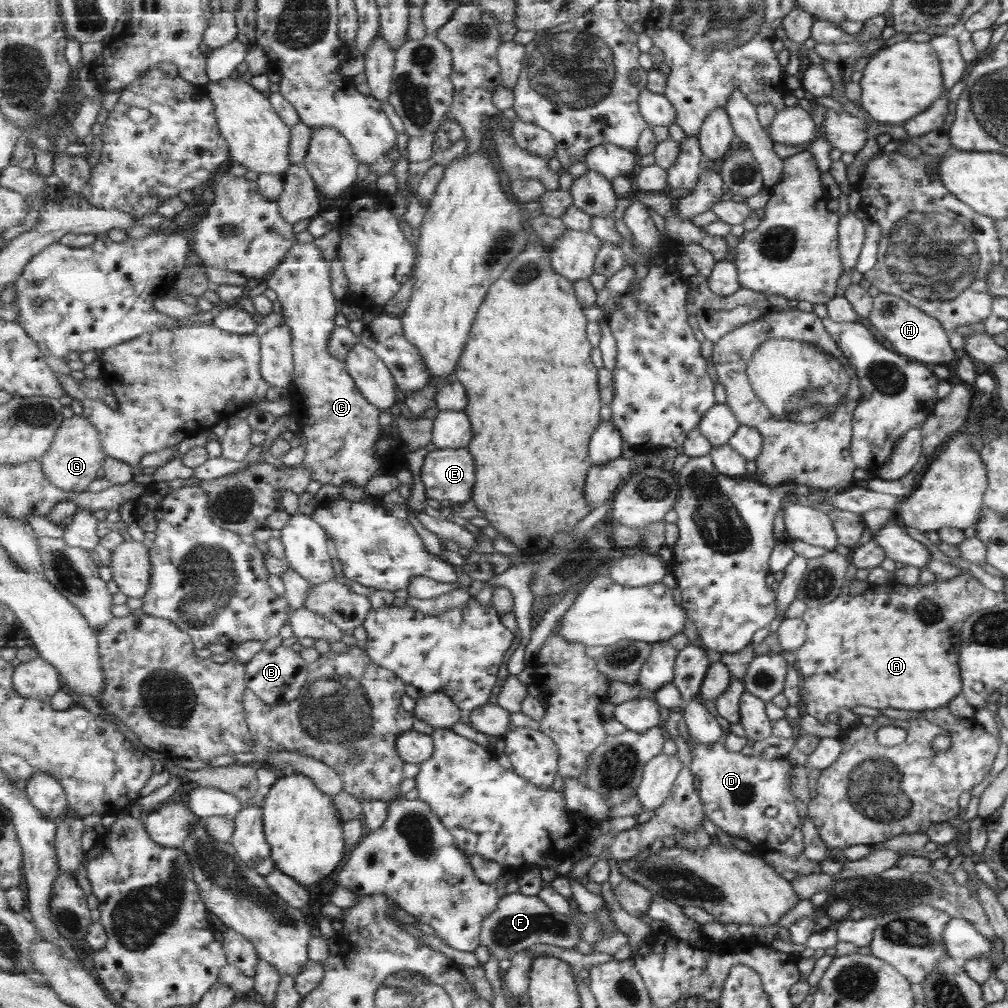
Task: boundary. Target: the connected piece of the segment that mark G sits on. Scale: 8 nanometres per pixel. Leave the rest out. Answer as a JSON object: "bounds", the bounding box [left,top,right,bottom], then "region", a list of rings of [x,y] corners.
{"bounds":[42,415,109,492],"region":[[[84,415],[67,419],[58,430],[52,448],[42,460],[46,474],[54,484],[66,491],[86,492],[95,480],[98,480],[100,470],[104,468],[106,456],[109,456],[103,443],[100,430]]]}

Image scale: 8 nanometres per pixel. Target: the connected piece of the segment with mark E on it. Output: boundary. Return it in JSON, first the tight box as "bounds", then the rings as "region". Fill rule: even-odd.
{"bounds":[422,448,478,506],"region":[[[445,448],[430,451],[422,471],[422,480],[426,484],[428,498],[438,500],[445,506],[456,506],[462,502],[470,502],[474,496],[474,488],[478,482],[476,476],[476,458],[465,449]]]}

